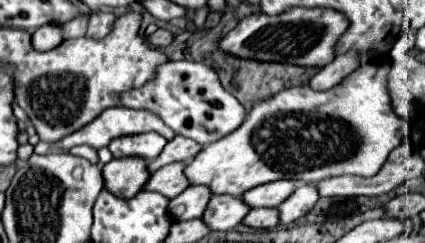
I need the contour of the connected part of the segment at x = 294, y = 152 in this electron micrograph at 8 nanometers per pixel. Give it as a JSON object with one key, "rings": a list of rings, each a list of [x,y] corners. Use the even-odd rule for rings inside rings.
{"rings":[[[367,64],[349,74],[335,88],[314,91],[311,86],[295,86],[273,94],[271,98],[253,104],[245,122],[219,142],[205,146],[195,160],[187,166],[185,174],[191,184],[205,184],[213,194],[241,196],[247,190],[273,182],[273,180],[301,180],[301,182],[321,182],[325,178],[355,174],[355,176],[375,176],[383,168],[389,152],[397,148],[405,134],[409,134],[407,122],[395,112],[393,100],[387,88],[385,64]]]}

